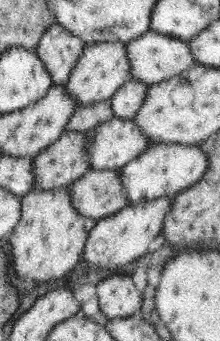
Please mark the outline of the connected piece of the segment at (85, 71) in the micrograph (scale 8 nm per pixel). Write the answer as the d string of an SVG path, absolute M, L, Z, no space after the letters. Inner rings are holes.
M119 40L86 45L83 54L79 57L69 80L64 84L69 92L68 96L75 102L75 108L83 108L89 104L110 101L115 91L130 79L129 58L127 58L127 43Z

